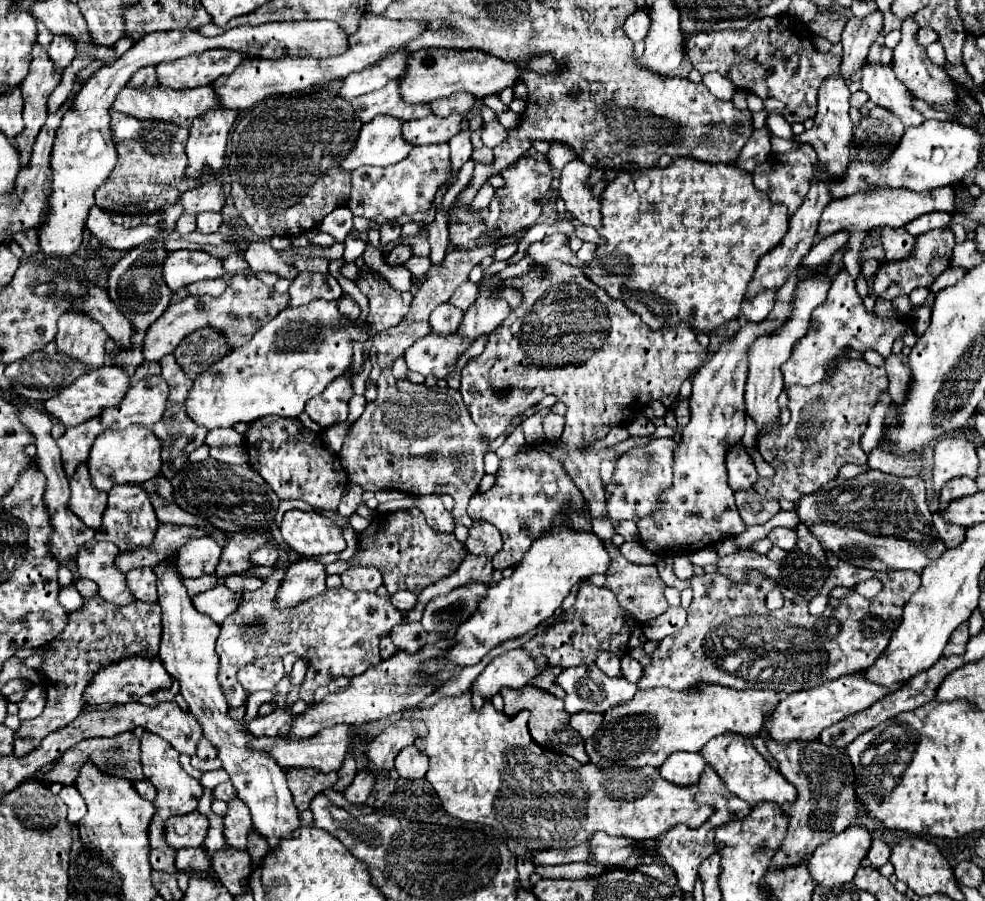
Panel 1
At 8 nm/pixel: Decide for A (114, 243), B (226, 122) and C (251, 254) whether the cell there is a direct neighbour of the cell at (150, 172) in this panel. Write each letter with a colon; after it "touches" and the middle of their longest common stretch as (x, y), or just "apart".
A: touches (102, 208)
B: touches (187, 161)
C: apart

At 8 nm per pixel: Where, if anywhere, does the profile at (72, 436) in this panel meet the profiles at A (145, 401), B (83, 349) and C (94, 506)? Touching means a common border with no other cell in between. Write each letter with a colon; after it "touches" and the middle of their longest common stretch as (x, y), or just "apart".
A: touches (100, 422)
B: apart
C: touches (76, 469)

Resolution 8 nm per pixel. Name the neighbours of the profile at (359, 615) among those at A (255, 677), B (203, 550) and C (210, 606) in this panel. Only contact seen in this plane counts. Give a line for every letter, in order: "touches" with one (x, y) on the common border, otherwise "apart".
A: touches (247, 665)
B: touches (218, 560)
C: touches (234, 612)

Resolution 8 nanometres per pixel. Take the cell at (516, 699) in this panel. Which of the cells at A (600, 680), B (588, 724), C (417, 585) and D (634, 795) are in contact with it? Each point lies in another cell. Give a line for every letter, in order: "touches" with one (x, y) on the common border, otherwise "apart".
A: touches (564, 707)
B: touches (573, 729)
C: apart
D: touches (539, 743)

